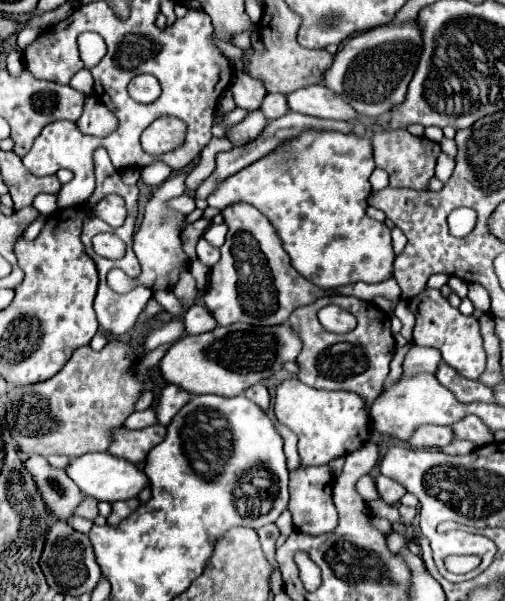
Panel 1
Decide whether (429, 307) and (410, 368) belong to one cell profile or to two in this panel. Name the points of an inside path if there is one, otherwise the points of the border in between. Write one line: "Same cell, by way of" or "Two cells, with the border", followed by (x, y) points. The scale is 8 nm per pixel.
Two cells, with the border (415, 344), (424, 347), (433, 347), (434, 349), (437, 349), (441, 353), (443, 362)

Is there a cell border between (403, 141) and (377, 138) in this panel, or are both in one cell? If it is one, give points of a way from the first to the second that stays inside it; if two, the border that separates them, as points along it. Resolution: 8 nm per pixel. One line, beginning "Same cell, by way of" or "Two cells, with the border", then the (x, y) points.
Same cell, by way of (390, 135)

